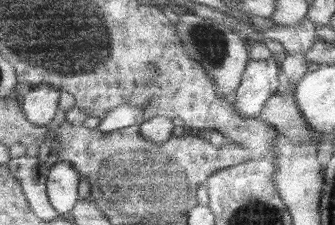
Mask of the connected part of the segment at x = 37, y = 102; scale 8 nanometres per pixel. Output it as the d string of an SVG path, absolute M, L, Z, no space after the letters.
M48 83L33 86L21 98L21 108L25 115L38 126L48 126L60 109L61 91Z

